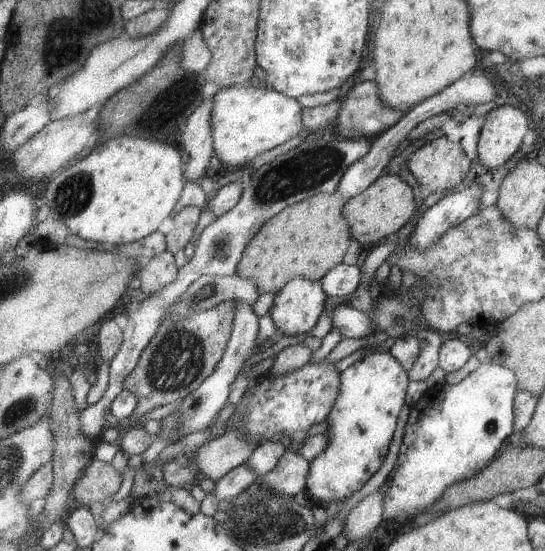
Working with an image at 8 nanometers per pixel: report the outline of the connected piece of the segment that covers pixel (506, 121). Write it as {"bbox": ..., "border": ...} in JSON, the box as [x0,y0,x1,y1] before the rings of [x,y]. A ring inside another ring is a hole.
{"bbox":[477,105,529,169],"border":[[[509,105],[492,108],[479,137],[477,160],[490,169],[503,166],[529,141],[527,131],[529,117],[525,111]]]}

